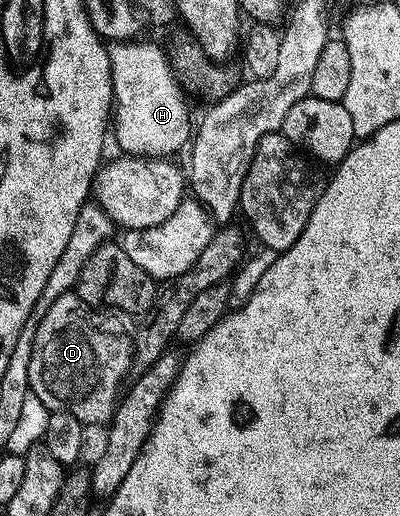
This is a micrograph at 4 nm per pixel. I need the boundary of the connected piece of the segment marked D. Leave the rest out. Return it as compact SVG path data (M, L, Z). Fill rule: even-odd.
M68 293L57 297L49 305L49 313L35 326L29 357L30 394L36 395L50 412L68 411L84 425L107 425L121 398L123 378L132 367L132 316L91 307L79 295Z

